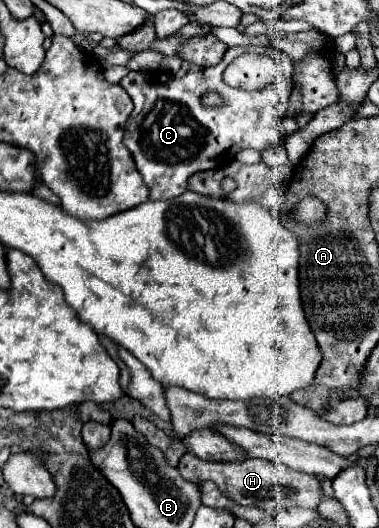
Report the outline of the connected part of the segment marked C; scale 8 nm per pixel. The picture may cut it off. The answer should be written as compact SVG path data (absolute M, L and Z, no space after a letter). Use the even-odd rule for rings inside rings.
M231 47L219 65L189 71L181 79L167 71L127 73L119 85L131 95L135 109L127 119L123 145L131 151L135 165L151 191L151 199L159 201L181 195L187 191L187 179L193 173L219 169L229 161L229 155L235 157L241 149L251 147L263 151L281 141L283 137L279 133L279 125L285 117L289 95L293 91L292 76L292 60L273 47ZM243 53L267 55L273 57L273 61L277 59L281 79L259 91L241 91L225 85L221 79L225 67ZM207 91L217 91L223 103L219 107L205 107L201 99Z

